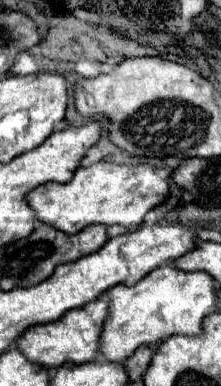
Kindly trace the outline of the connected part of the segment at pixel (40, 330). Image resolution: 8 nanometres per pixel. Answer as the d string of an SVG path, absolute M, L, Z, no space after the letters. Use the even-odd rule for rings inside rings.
M100 296L98 300L94 300L86 306L70 310L56 322L36 324L36 326L28 328L18 338L16 348L20 348L20 352L24 352L24 356L28 356L28 360L32 360L34 364L44 364L46 368L58 368L64 362L82 364L82 362L96 360L100 356L98 338L100 338L106 314L108 314L108 298Z

